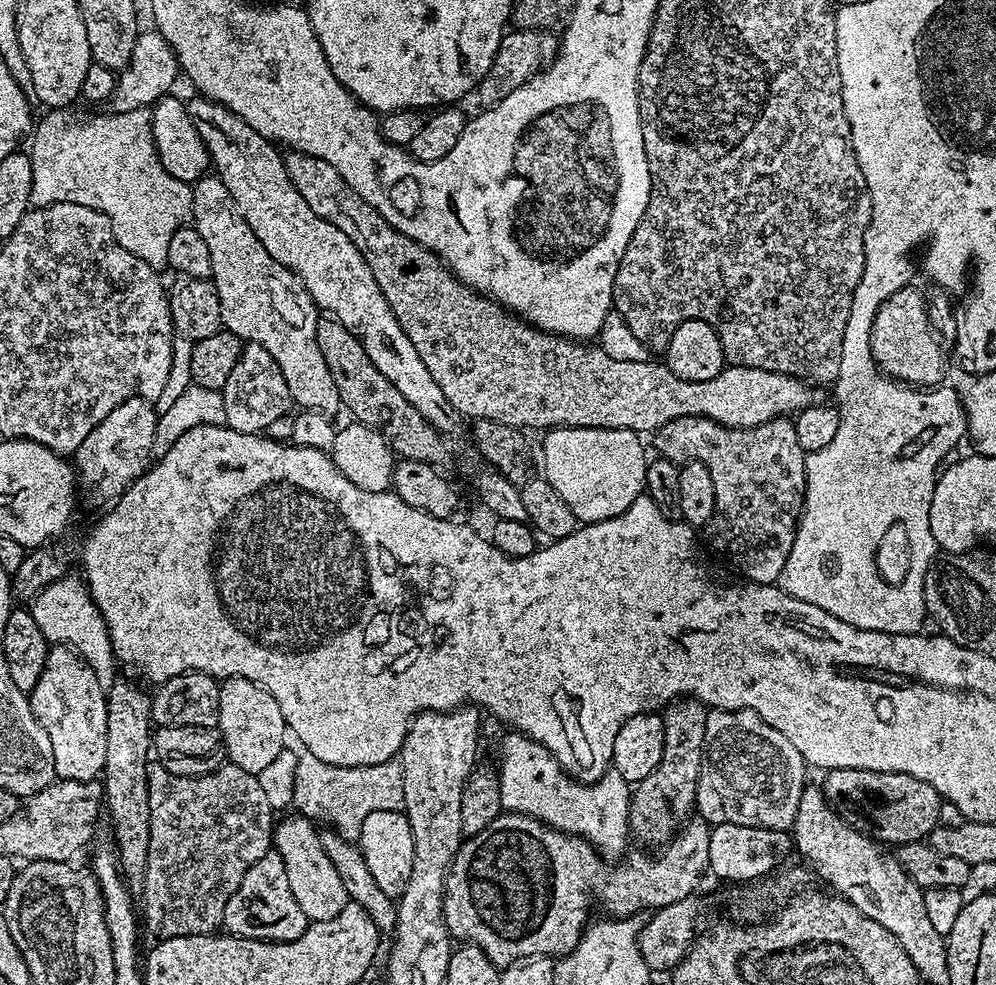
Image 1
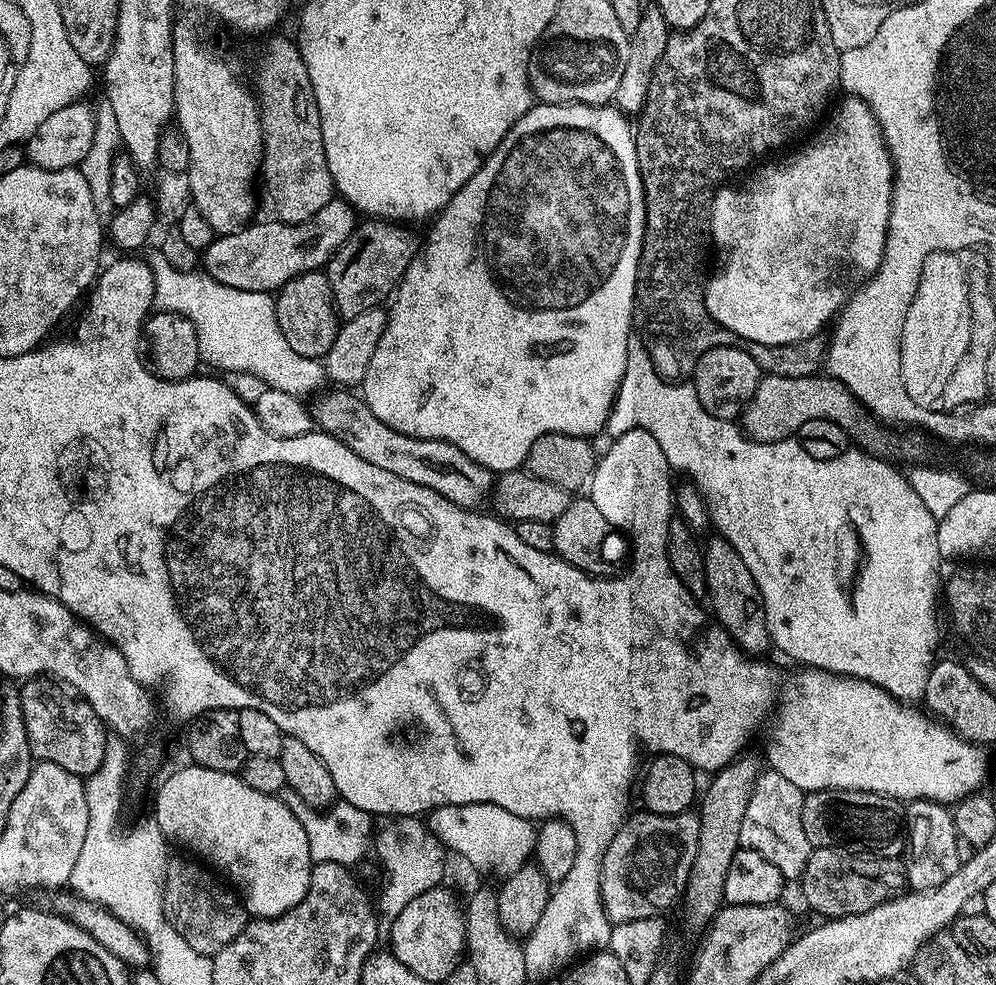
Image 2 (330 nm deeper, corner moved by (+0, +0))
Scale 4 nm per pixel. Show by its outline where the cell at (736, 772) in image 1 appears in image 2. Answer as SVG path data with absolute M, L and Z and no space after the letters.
M764 770L753 782L745 813L741 816L740 844L762 854L766 862L774 862L788 882L799 881L803 877L813 850L812 843L806 838L806 830L802 830L804 797L805 793L794 786L794 782L782 778L782 774Z

